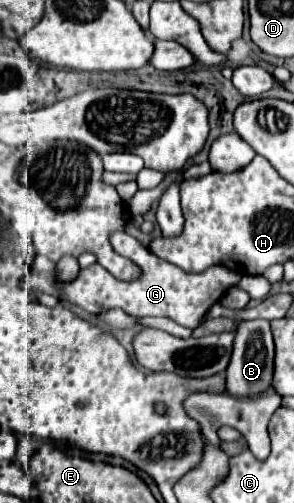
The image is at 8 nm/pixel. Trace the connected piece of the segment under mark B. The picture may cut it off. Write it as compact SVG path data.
M255 319L243 321L237 327L237 337L233 343L233 355L227 367L227 391L235 397L253 397L265 393L273 387L273 367L275 365L275 345L269 329L269 321Z

